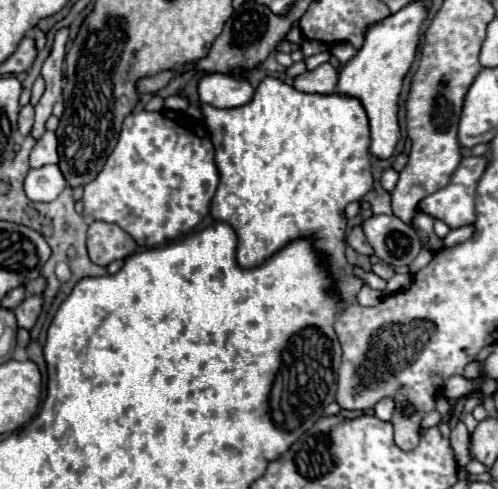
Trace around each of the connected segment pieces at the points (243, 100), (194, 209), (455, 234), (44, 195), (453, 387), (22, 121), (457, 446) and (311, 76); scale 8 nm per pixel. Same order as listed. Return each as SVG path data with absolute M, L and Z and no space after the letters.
M204 75L198 83L198 95L202 103L210 103L218 109L246 105L254 89L248 81L230 77L230 75Z
M136 111L124 119L118 143L112 155L108 155L100 175L84 187L84 215L120 225L140 247L164 245L186 235L210 213L210 201L216 193L218 179L214 145L204 123L198 123L182 111Z
M460 227L460 229L452 229L448 233L448 237L444 237L444 247L454 247L460 245L464 241L468 241L474 233L474 227Z
M44 165L40 169L30 169L24 181L24 191L28 199L42 203L54 201L64 187L66 187L66 179L58 165Z
M456 375L456 377L450 377L448 381L446 381L446 387L444 387L444 397L462 397L462 395L466 395L468 391L472 391L472 389L476 389L478 385L480 385L480 377L478 379L474 379L474 381L470 381L470 379L466 379L466 377L462 377L462 375Z
M26 105L26 107L20 111L20 119L18 119L20 133L22 133L22 135L28 135L30 129L32 129L32 123L34 123L34 107L32 107L32 105Z
M462 421L452 429L450 447L452 447L454 455L456 455L458 465L466 465L470 461L470 435L468 435L468 429L466 429L466 425Z
M322 63L314 71L304 71L294 77L294 87L306 93L334 93L338 83L338 71L330 63Z

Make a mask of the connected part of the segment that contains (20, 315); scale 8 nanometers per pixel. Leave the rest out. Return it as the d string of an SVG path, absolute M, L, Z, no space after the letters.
M32 295L32 297L26 297L20 307L16 307L16 319L18 319L18 327L24 327L24 329L32 329L40 311L42 311L42 295Z

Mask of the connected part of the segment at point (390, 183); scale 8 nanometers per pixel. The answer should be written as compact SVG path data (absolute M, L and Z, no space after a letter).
M384 169L384 173L382 173L382 179L380 179L380 183L382 183L382 189L386 189L388 193L396 187L396 181L398 181L398 173L394 171L394 169Z

